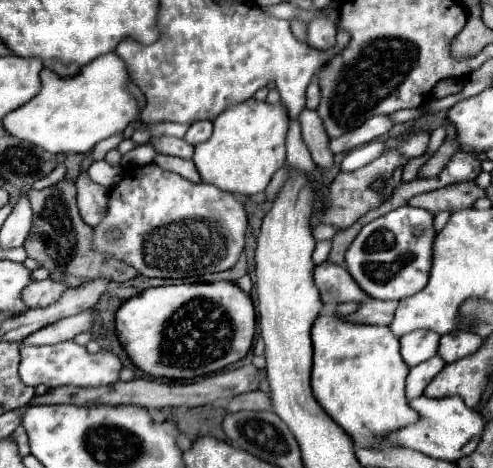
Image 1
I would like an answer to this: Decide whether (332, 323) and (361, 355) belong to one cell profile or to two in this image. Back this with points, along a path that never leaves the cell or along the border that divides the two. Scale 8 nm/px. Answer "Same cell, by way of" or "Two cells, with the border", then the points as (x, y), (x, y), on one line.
Same cell, by way of (358, 337)

